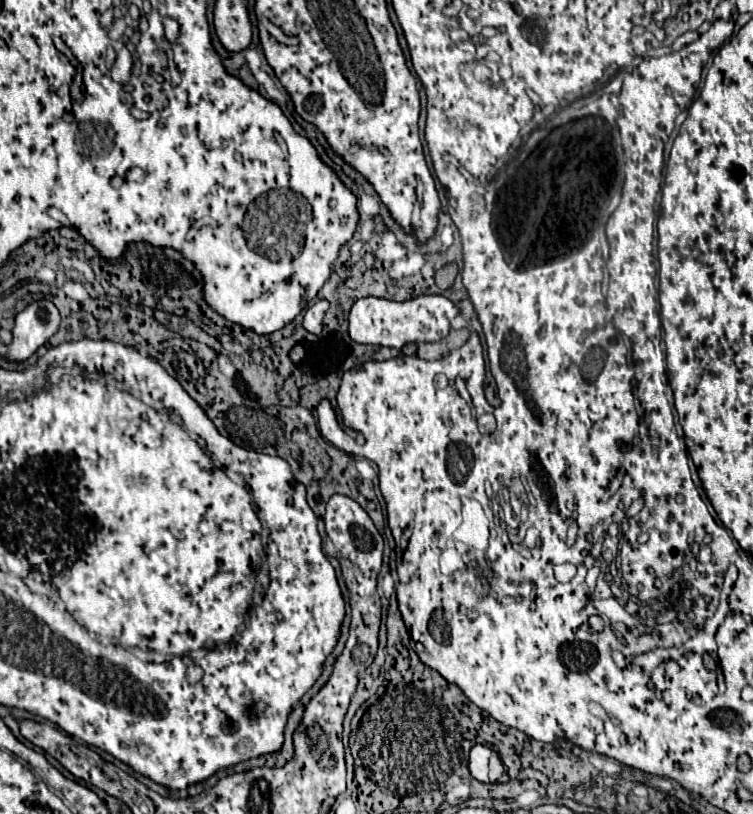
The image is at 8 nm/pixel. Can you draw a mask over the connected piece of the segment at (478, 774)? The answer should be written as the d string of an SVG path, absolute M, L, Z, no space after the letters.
M478 744L470 750L470 772L476 780L490 784L490 760L492 758L498 758L498 756L488 746Z

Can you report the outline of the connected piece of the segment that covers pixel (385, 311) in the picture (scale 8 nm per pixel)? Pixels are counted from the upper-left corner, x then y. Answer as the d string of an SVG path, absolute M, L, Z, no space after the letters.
M368 296L353 304L348 332L351 339L360 344L401 349L407 343L444 340L450 332L450 320L456 314L458 308L444 296L418 296L406 302Z

